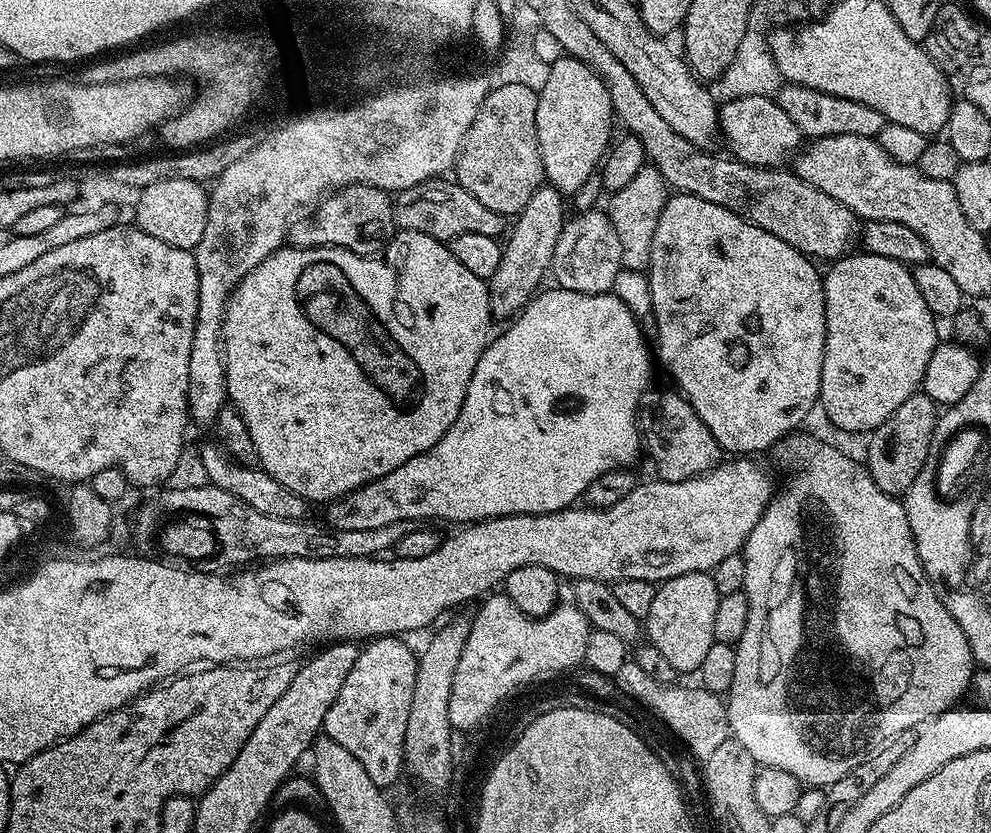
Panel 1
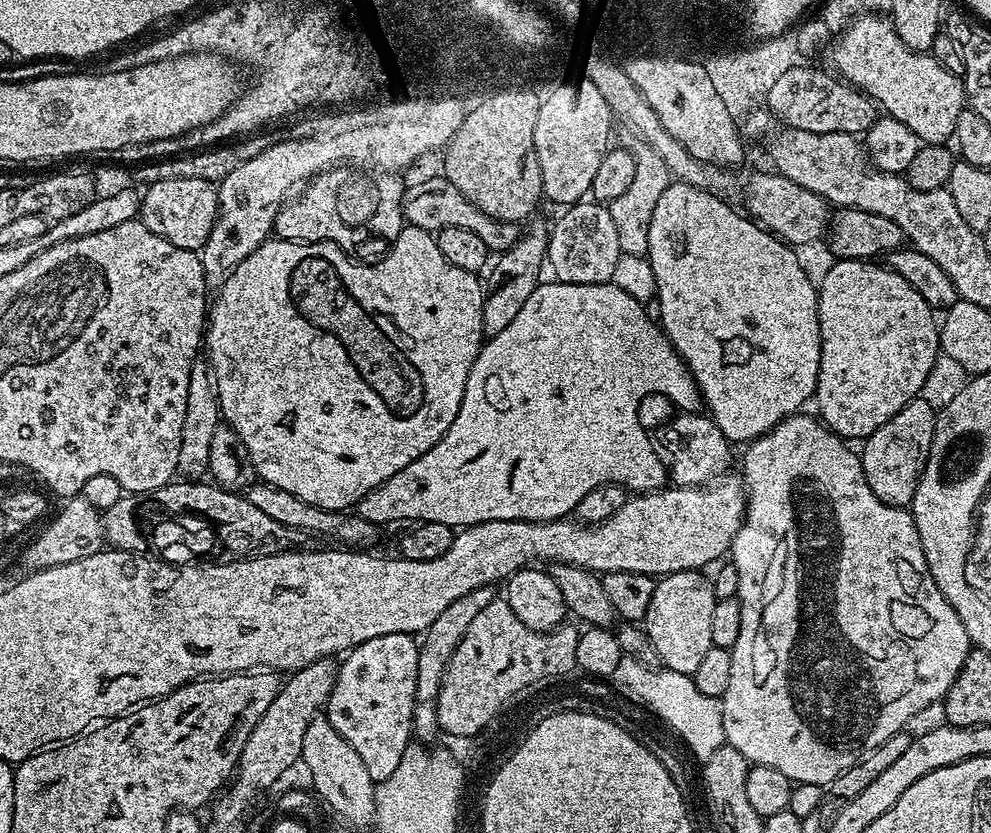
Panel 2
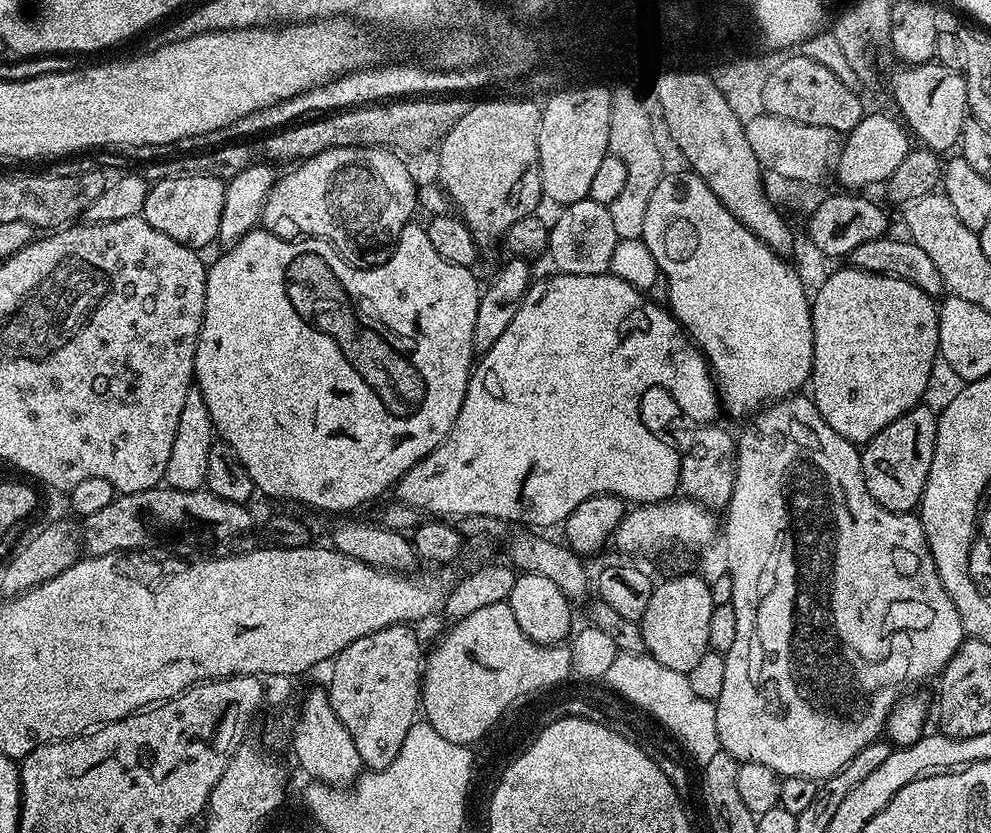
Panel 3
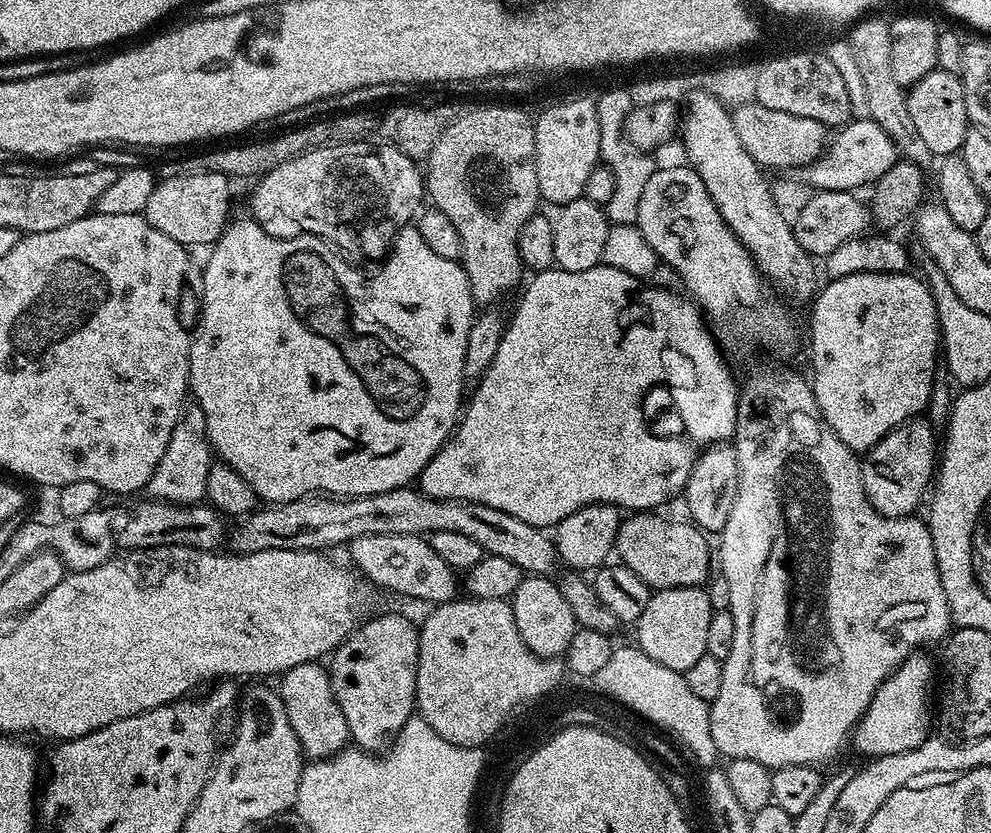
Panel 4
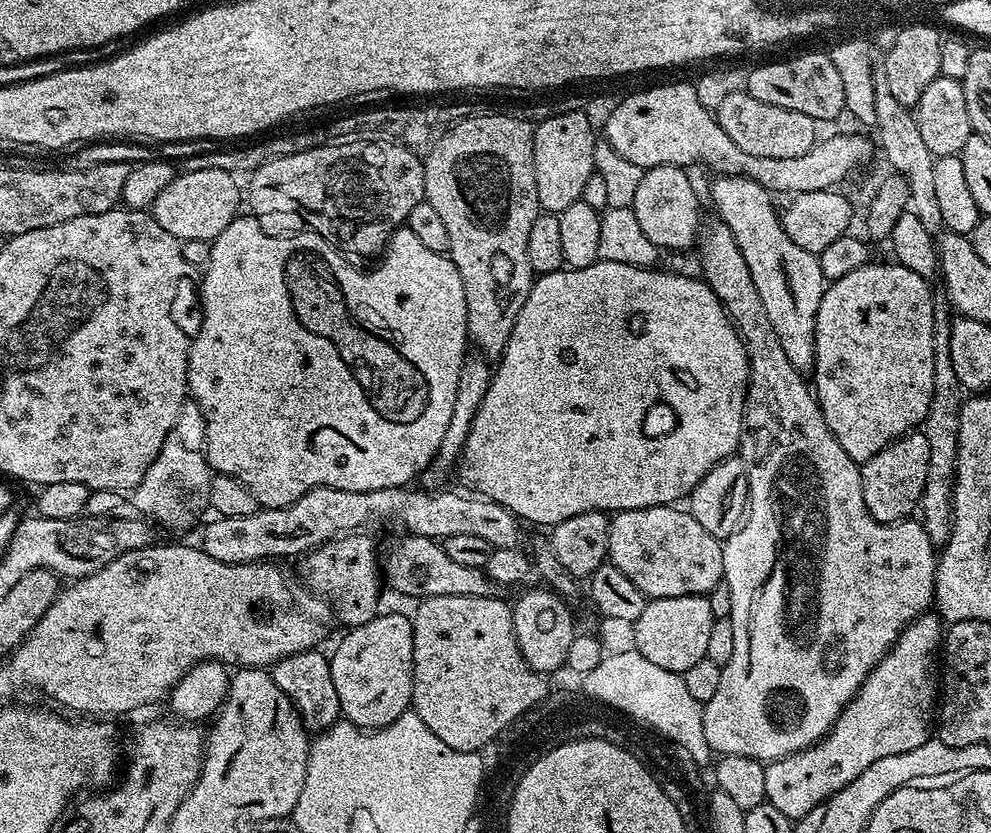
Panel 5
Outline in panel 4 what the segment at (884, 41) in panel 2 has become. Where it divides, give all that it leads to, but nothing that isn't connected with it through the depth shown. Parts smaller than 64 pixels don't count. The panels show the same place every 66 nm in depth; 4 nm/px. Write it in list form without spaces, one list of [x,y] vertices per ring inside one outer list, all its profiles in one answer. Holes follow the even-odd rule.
[[[935,71],[926,74],[906,92],[910,106],[910,118],[914,121],[920,137],[930,146],[933,157],[955,156],[966,138],[970,121],[964,97],[964,81],[955,72]]]

